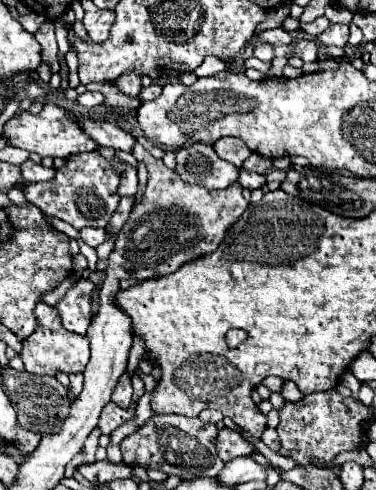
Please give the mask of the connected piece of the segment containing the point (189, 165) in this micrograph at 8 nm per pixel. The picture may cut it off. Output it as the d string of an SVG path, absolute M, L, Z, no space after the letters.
M193 144L185 146L185 150L177 150L177 174L183 182L189 184L205 184L209 188L227 188L237 180L239 168L229 166L229 162L221 162L215 150L209 144Z

